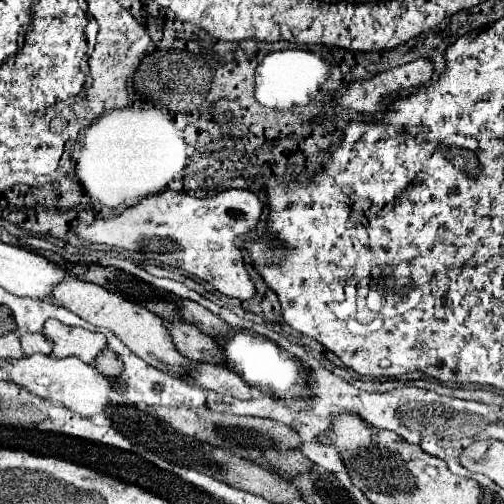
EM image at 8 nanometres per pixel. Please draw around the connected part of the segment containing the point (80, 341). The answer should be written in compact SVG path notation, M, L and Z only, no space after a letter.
M49 319L43 333L53 339L53 355L59 359L75 355L85 363L93 363L97 355L107 347L107 339L103 333L93 333L83 327L69 327L57 319Z

